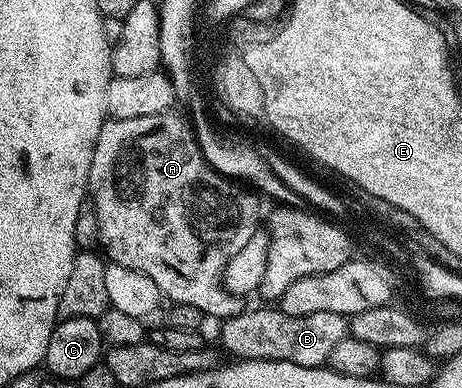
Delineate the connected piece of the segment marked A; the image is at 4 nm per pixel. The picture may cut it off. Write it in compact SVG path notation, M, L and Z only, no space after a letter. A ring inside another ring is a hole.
M175 114L108 118L95 142L87 178L89 198L95 203L100 227L99 242L106 258L125 265L125 269L137 269L137 273L153 277L153 285L157 285L160 296L167 301L175 295L175 243L215 243L215 235L203 235L199 223L191 223L191 227L171 227L171 223L191 219L191 215L183 215L183 211L187 211L183 203L195 203L195 199L187 199L187 195L207 195L207 191L195 191L195 187L215 187L215 195L223 195L223 219L239 219L239 211L243 211L243 239L239 239L239 231L235 231L235 243L248 244L249 237L261 227L260 220L259 223L255 220L260 200L208 165L190 122ZM135 211L143 211L143 219L147 219L147 215L151 215L151 219L159 215L159 219L167 219L167 227L135 223Z

